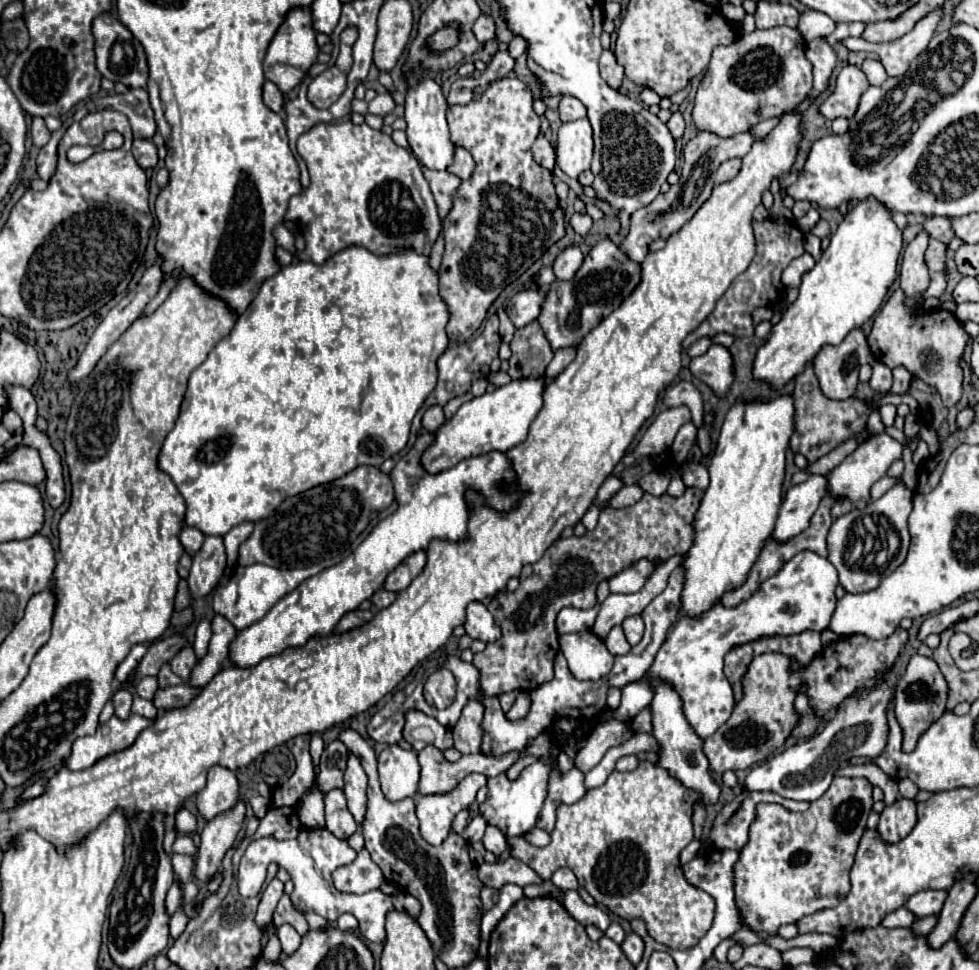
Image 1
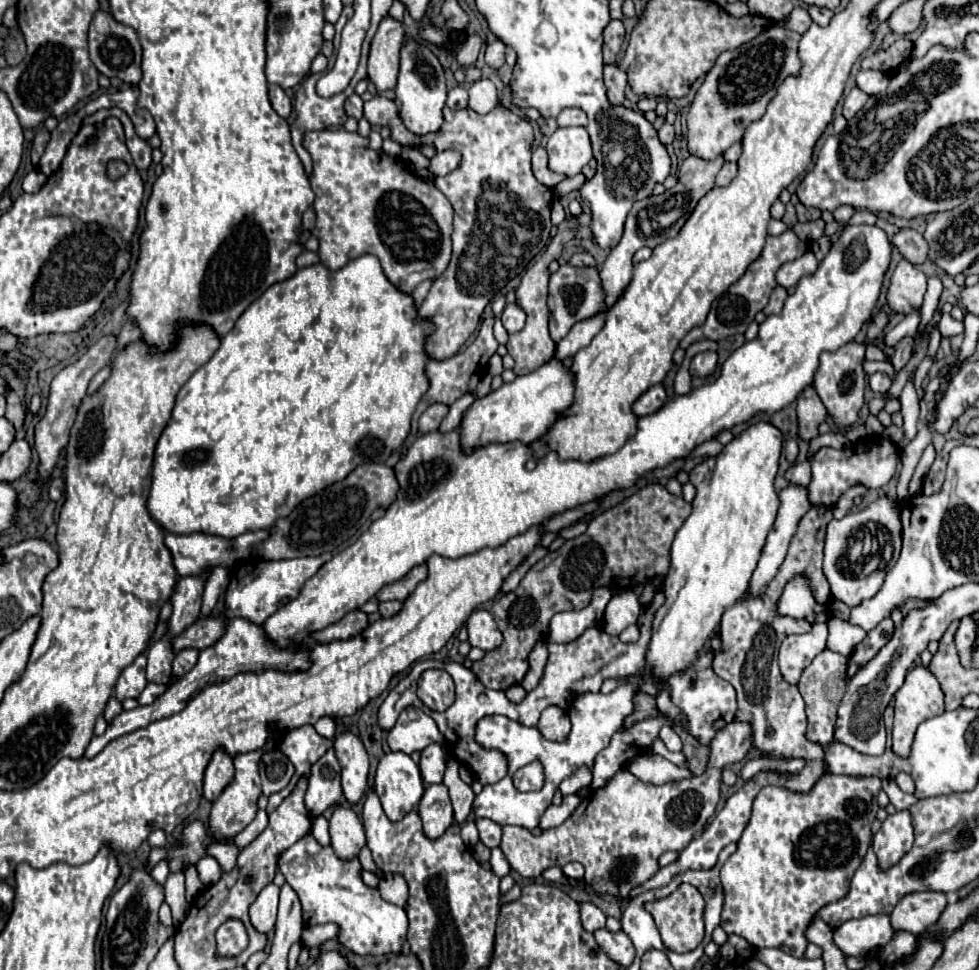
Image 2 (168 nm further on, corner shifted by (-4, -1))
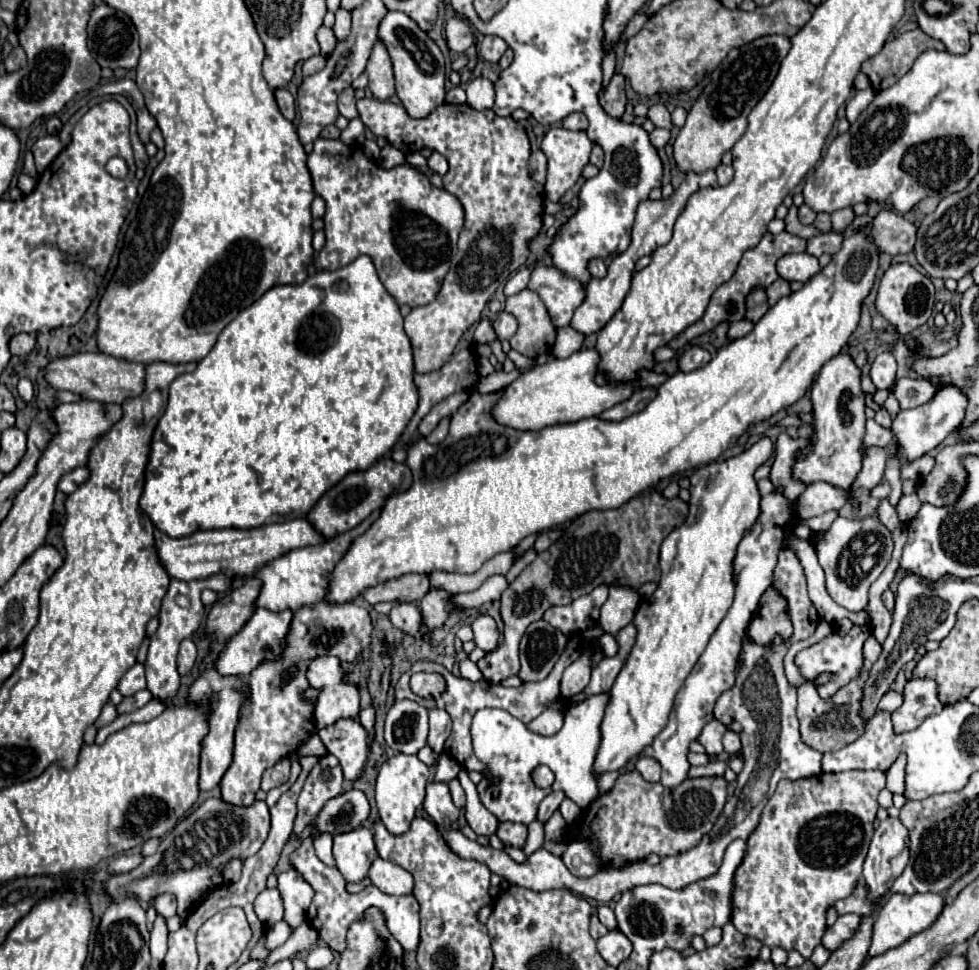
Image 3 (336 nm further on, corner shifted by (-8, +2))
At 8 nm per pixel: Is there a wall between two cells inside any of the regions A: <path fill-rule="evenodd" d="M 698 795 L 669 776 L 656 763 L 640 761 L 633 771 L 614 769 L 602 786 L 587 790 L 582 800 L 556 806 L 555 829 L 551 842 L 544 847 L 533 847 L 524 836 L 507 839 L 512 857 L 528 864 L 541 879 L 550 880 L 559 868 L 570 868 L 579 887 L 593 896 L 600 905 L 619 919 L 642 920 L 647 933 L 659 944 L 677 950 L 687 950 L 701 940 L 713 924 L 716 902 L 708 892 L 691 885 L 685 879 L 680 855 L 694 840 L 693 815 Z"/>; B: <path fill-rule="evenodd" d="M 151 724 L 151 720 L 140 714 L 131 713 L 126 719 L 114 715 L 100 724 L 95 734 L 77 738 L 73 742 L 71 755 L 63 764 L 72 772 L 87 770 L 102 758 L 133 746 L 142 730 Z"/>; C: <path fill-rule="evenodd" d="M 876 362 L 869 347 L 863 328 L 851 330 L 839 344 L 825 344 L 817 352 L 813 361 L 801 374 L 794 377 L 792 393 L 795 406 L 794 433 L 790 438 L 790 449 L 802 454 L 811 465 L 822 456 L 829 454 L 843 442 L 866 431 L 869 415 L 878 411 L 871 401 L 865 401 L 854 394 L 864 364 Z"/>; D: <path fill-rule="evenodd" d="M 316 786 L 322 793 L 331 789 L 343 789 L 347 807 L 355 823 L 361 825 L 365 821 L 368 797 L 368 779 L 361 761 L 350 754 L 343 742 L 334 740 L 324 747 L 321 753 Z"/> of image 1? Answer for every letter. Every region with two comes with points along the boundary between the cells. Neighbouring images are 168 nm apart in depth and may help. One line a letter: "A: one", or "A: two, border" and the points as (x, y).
A: one
B: one
C: two, border (812, 361), (811, 365), (820, 389), (827, 397), (844, 399), (854, 395)
D: two, border (349, 753), (343, 771), (343, 788)

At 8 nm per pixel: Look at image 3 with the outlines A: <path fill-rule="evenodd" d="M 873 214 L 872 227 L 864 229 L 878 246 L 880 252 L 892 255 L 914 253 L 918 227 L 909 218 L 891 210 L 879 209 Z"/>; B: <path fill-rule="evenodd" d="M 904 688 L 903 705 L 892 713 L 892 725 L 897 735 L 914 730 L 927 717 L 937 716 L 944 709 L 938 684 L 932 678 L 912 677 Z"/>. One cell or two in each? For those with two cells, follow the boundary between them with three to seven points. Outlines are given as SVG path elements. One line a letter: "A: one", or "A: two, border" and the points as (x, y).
A: one
B: one

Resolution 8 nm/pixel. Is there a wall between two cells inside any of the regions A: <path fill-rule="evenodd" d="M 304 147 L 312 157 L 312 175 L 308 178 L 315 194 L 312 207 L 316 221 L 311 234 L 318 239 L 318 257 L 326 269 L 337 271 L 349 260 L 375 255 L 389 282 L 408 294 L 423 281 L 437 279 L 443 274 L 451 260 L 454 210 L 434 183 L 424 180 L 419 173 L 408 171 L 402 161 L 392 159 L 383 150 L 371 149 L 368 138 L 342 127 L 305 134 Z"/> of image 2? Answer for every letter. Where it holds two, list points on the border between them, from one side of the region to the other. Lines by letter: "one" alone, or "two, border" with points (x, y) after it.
A: one

